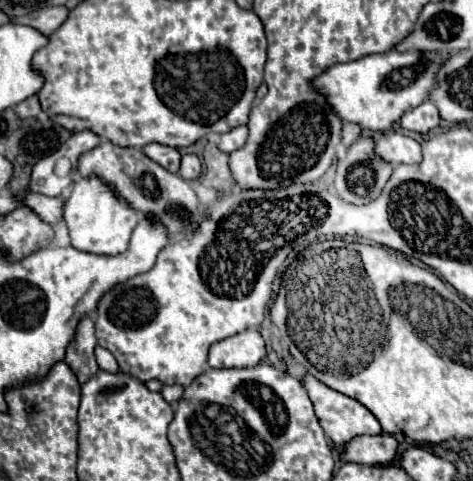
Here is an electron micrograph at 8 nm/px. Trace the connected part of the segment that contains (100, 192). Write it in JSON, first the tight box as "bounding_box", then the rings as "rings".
{"bounding_box":[64,175,142,255],"rings":[[[96,175],[82,177],[80,181],[76,181],[64,205],[64,219],[70,229],[72,245],[80,251],[98,253],[98,255],[124,253],[130,243],[130,233],[140,221],[140,217],[142,215],[136,209],[132,209],[124,199],[120,199],[120,195],[110,183],[102,181]]]}

